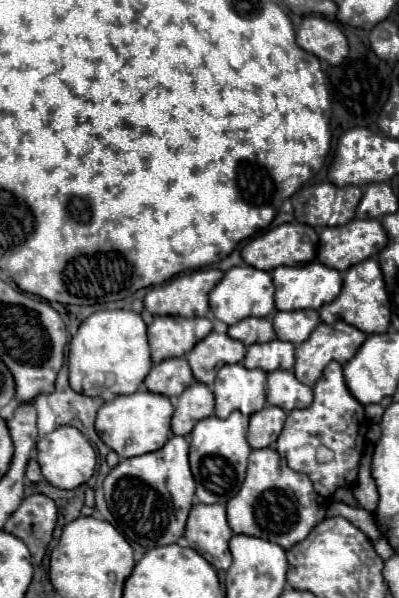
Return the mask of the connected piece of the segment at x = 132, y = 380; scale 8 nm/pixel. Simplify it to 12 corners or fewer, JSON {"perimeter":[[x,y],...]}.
{"perimeter":[[99,310],[69,344],[79,394],[137,392],[153,362],[133,310]]}

